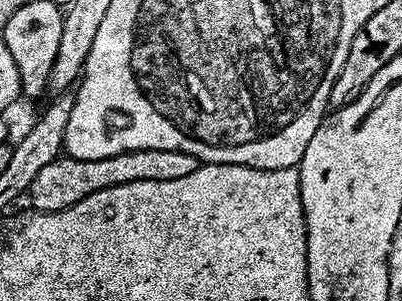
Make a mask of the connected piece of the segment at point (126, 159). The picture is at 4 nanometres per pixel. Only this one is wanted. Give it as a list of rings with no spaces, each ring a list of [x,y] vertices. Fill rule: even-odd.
[[[146,148],[134,152],[122,152],[118,156],[106,156],[106,160],[78,160],[67,156],[59,156],[30,184],[27,197],[32,198],[31,209],[58,212],[62,208],[70,208],[78,204],[78,200],[86,200],[94,192],[102,192],[102,188],[114,188],[118,184],[130,184],[134,180],[179,180],[181,176],[190,176],[197,168],[197,160],[186,152],[166,152],[166,148]]]

